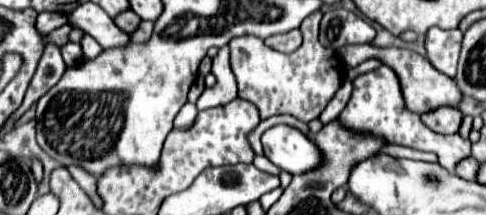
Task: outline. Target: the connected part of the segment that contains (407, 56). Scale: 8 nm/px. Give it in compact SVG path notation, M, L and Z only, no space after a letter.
M359 44L359 46L343 46L343 48L335 50L335 54L337 54L337 58L341 58L341 62L345 66L357 66L357 64L369 60L369 58L375 58L381 64L389 66L391 70L395 70L395 74L399 78L399 84L401 84L405 104L407 104L407 108L411 112L425 114L425 112L435 110L439 106L457 106L457 102L461 100L461 92L459 92L457 84L449 76L445 76L439 70L435 70L427 58L419 56L413 50L379 48L379 46L373 46L373 44Z

